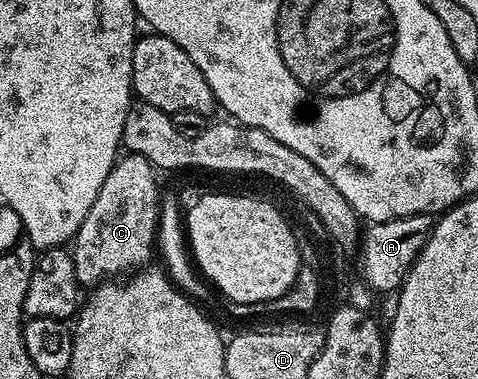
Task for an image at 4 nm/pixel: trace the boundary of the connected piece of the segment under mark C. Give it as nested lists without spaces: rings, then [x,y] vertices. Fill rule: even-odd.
[[[137,153],[121,156],[110,175],[106,175],[106,183],[102,183],[94,207],[90,207],[86,219],[82,219],[82,227],[78,227],[70,249],[81,286],[95,287],[109,279],[119,278],[116,277],[119,273],[131,274],[151,262],[148,260],[152,251],[154,255],[158,241],[162,194],[161,187],[156,186],[156,176],[157,170]]]

